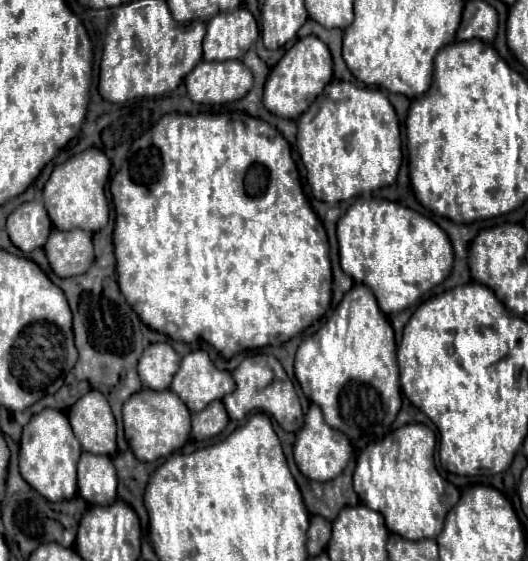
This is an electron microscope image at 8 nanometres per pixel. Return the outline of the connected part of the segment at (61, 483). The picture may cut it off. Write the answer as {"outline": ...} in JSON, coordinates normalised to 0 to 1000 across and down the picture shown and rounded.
{"outline":[[[85,727],[66,738],[44,763],[36,838],[47,859],[97,895],[131,891],[146,881],[146,820],[153,813],[153,791],[142,781],[131,749],[119,734]]]}

